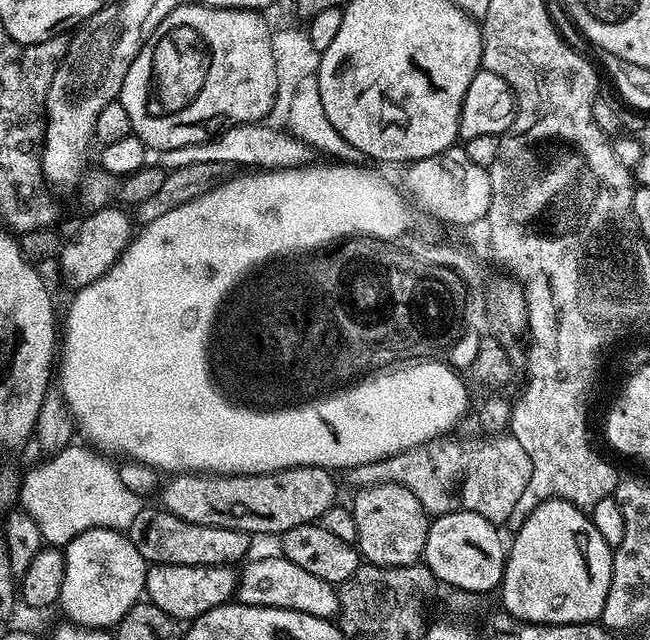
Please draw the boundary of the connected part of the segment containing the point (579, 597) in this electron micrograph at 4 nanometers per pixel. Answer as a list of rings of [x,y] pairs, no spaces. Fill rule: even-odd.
[[[552,497],[544,500],[515,531],[506,555],[500,594],[501,607],[508,615],[530,624],[595,623],[605,608],[613,570],[613,549],[606,542],[591,517],[572,503]]]

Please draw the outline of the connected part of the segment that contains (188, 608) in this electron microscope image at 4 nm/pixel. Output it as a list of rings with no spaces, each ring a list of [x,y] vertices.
[[[154,564],[146,574],[144,590],[147,599],[158,610],[166,610],[175,620],[191,622],[205,616],[210,610],[229,603],[236,596],[238,572],[235,567],[222,566],[174,566]]]

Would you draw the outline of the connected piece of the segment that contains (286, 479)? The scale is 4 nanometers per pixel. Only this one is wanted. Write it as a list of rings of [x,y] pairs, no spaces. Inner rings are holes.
[[[318,466],[283,468],[249,476],[221,476],[185,472],[171,477],[159,493],[164,511],[202,526],[242,530],[249,534],[276,532],[283,534],[294,526],[315,524],[326,510],[337,503],[333,473]]]

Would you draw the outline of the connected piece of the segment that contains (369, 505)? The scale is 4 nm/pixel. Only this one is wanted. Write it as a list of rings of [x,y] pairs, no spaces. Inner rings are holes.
[[[371,484],[355,494],[350,507],[356,527],[355,545],[361,557],[367,563],[383,568],[421,563],[430,523],[429,513],[425,512],[422,502],[418,502],[410,490],[397,484]]]

